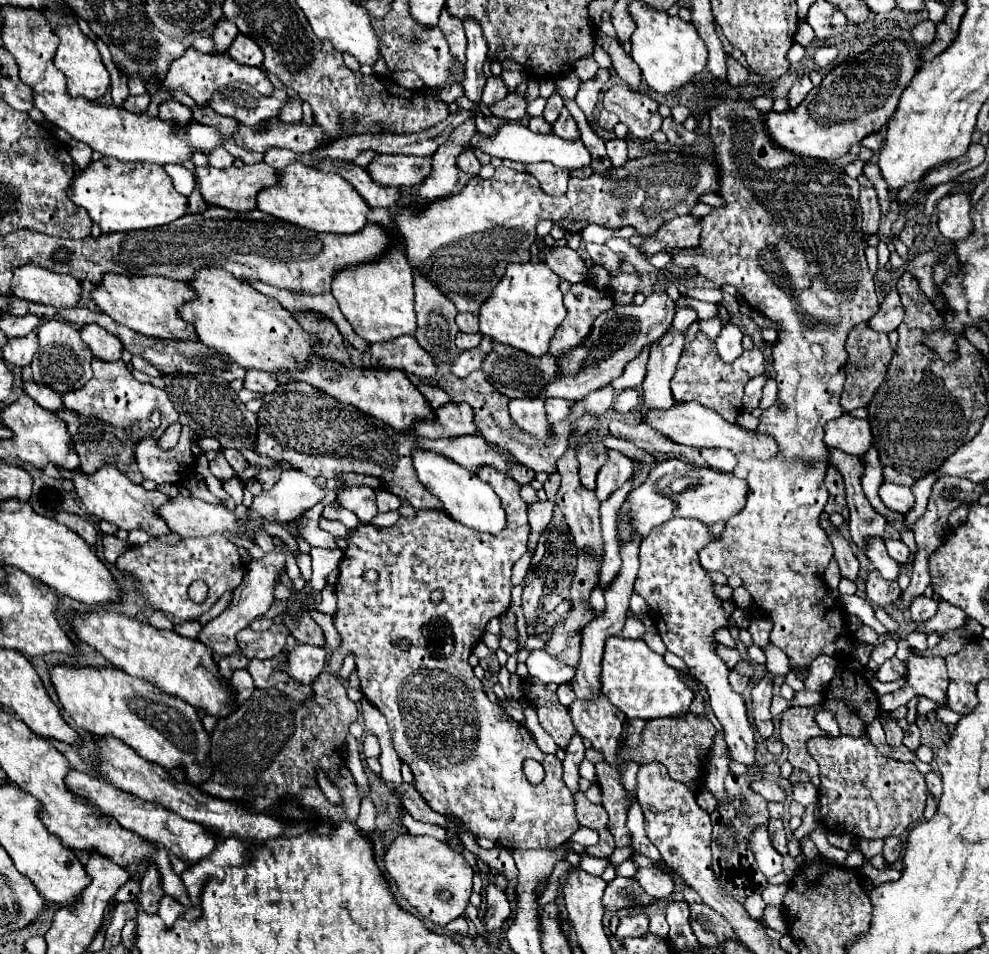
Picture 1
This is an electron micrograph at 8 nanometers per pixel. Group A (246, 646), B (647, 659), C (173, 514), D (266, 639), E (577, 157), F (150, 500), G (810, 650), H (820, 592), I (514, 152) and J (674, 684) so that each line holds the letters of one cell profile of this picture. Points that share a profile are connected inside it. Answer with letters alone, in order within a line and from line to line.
A D
B J
C
E I
F
G H

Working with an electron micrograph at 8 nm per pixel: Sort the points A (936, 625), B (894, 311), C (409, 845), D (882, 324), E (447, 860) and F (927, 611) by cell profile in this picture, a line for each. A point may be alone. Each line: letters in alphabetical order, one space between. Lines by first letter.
A
B D
C E
F

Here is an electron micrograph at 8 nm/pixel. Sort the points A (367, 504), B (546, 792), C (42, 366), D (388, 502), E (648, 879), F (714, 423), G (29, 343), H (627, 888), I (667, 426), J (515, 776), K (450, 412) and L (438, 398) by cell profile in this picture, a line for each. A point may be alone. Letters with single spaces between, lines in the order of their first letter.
A
B J
C
D
E
F I
G
H
K
L

